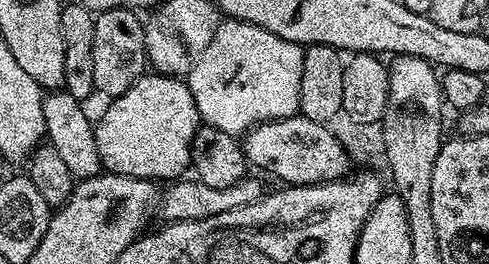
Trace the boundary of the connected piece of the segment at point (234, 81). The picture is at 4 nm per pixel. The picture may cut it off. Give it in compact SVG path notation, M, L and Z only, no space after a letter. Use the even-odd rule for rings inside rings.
M222 19L215 38L187 74L198 117L208 127L240 137L257 124L298 115L305 48L246 20Z

